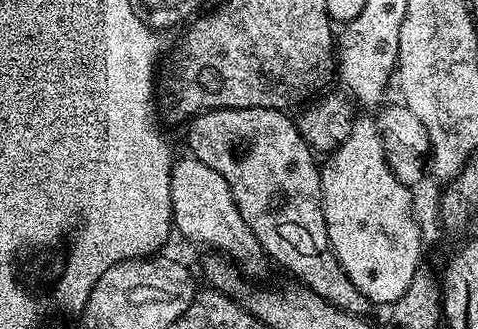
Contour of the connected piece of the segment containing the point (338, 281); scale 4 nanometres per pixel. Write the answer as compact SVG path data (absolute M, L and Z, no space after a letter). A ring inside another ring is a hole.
M216 108L203 111L189 121L189 151L194 159L204 162L204 166L212 166L212 170L216 170L216 174L220 174L220 178L228 182L228 190L232 190L232 198L240 210L240 218L248 222L252 234L256 234L263 252L273 263L275 260L284 271L291 272L298 279L295 281L301 287L312 290L332 306L342 308L345 312L361 313L361 308L364 307L362 295L342 273L342 267L330 248L322 209L319 161L314 161L315 153L301 136L297 123L286 116L285 111L266 108Z

